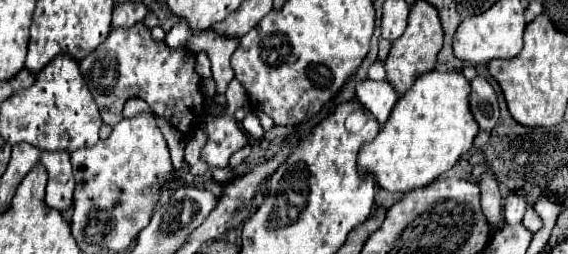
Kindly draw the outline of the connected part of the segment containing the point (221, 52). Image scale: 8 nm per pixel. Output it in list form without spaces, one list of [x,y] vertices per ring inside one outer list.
[[[217,32],[193,34],[193,38],[187,40],[187,48],[191,48],[195,54],[205,52],[209,56],[213,80],[217,82],[217,94],[223,94],[233,78],[231,54],[237,50],[237,46],[239,46],[239,38],[221,36]]]

